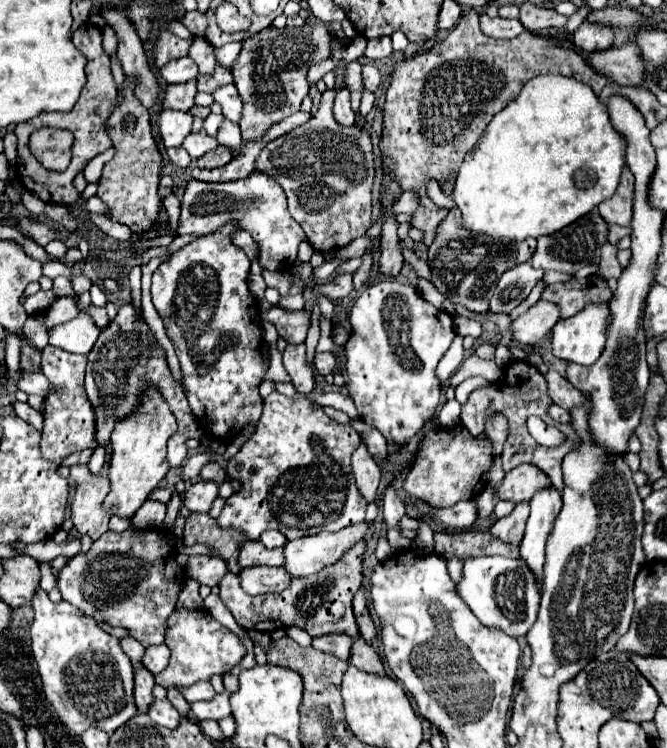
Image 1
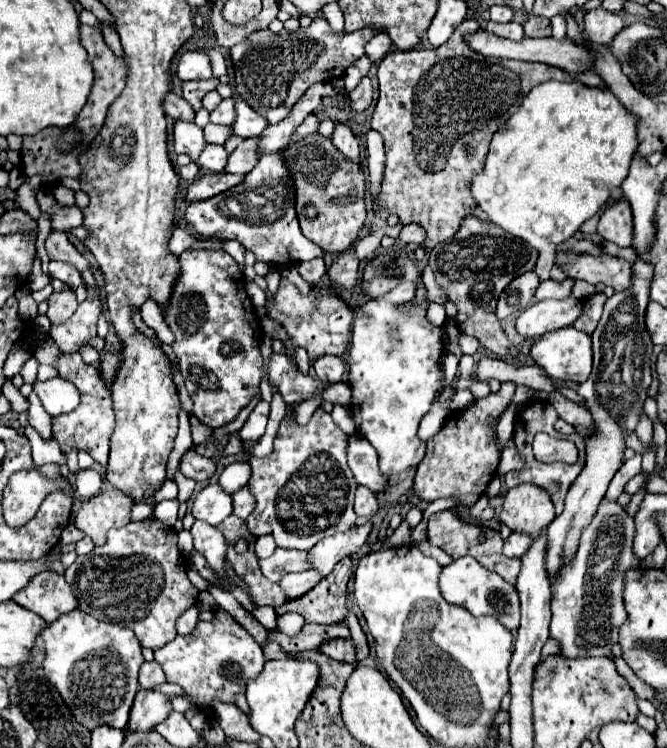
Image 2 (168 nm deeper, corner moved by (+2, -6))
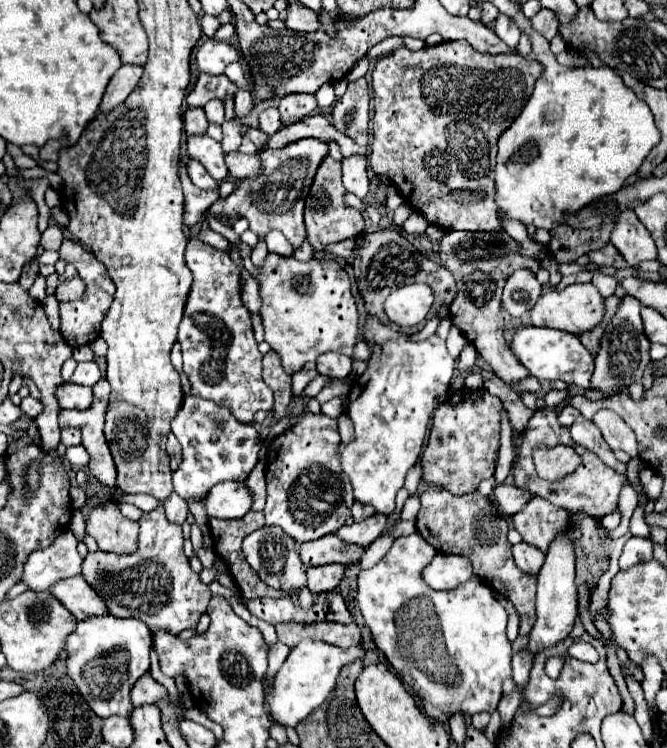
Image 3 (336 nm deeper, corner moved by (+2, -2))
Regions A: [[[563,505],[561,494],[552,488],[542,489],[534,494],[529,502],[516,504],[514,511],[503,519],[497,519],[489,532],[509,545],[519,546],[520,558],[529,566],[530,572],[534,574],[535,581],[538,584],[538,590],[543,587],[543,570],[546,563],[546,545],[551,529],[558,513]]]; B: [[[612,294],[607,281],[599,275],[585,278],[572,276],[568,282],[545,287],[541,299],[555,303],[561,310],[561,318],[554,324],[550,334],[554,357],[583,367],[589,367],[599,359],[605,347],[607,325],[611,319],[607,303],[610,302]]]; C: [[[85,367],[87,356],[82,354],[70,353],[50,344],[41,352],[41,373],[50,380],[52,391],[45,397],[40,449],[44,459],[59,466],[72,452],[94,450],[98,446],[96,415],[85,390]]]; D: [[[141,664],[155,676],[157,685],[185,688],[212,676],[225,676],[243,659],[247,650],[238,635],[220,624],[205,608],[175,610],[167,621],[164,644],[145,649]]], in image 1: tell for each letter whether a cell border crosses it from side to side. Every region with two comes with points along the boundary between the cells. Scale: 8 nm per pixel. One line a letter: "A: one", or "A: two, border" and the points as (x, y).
A: two, border (529, 502), (530, 511), (519, 545)
B: two, border (606, 304), (588, 304), (574, 316), (560, 318)
C: one
D: two, border (164, 644), (169, 650), (169, 659), (167, 665), (155, 676)

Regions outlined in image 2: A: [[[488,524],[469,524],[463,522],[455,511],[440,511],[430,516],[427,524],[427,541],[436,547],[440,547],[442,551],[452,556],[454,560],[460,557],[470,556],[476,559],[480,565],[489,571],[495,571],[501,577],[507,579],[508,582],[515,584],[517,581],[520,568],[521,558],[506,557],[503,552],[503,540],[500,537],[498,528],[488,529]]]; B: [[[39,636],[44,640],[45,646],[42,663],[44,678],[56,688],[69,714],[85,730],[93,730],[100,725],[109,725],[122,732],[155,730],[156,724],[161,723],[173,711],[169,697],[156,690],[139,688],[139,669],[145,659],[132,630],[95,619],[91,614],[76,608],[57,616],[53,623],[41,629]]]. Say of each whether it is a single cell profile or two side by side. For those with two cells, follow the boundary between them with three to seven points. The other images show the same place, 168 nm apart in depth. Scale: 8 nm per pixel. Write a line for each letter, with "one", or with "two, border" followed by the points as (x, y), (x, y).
A: one
B: two, border (139, 688), (135, 692), (129, 710), (127, 729)

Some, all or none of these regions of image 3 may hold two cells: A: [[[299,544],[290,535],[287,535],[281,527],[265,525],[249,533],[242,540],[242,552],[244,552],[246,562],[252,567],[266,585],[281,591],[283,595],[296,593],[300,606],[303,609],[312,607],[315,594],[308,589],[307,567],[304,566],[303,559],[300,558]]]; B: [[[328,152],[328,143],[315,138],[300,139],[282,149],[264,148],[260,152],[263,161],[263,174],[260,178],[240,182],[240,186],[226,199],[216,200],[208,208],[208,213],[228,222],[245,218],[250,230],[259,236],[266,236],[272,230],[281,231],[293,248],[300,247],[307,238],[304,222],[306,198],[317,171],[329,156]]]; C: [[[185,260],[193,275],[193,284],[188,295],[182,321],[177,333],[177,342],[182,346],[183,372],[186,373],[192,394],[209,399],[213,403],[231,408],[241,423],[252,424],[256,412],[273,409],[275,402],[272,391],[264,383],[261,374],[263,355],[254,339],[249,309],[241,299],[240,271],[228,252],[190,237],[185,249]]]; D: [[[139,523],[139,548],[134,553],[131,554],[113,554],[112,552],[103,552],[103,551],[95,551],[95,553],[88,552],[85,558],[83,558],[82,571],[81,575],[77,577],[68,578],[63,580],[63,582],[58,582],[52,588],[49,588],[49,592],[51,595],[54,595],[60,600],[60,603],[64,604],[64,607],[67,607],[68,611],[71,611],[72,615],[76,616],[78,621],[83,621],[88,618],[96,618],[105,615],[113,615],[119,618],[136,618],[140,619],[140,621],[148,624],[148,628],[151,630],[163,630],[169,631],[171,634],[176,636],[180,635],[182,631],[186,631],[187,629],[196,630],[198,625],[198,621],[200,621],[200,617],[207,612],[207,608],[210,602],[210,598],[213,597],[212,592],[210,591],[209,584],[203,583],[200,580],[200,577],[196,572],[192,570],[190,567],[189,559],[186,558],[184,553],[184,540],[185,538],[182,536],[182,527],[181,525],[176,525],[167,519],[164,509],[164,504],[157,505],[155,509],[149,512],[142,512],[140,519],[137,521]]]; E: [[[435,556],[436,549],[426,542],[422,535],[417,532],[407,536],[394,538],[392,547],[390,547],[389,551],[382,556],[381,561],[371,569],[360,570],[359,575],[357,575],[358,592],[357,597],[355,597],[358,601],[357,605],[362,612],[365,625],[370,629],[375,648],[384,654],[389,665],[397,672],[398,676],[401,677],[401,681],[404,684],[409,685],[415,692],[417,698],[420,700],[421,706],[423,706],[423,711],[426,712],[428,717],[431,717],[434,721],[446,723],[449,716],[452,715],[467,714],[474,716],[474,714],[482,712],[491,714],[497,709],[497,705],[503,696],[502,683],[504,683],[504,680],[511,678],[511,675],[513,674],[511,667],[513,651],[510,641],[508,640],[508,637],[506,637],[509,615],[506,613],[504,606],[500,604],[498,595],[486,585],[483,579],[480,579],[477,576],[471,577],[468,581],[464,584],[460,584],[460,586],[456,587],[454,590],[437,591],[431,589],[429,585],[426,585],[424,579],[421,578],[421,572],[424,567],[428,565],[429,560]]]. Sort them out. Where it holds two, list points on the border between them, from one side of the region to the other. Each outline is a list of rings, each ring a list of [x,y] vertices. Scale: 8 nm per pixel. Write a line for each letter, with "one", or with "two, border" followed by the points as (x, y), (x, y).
A: one
B: one
C: one
D: two, border (81, 575), (104, 601), (109, 613)
E: one

